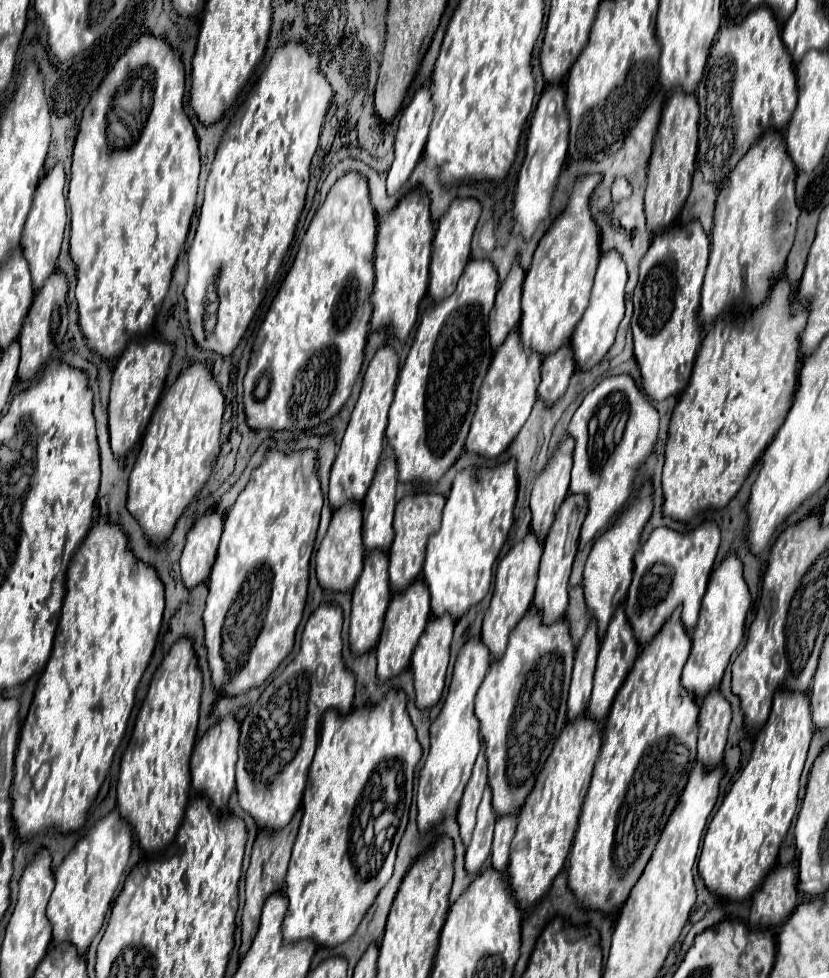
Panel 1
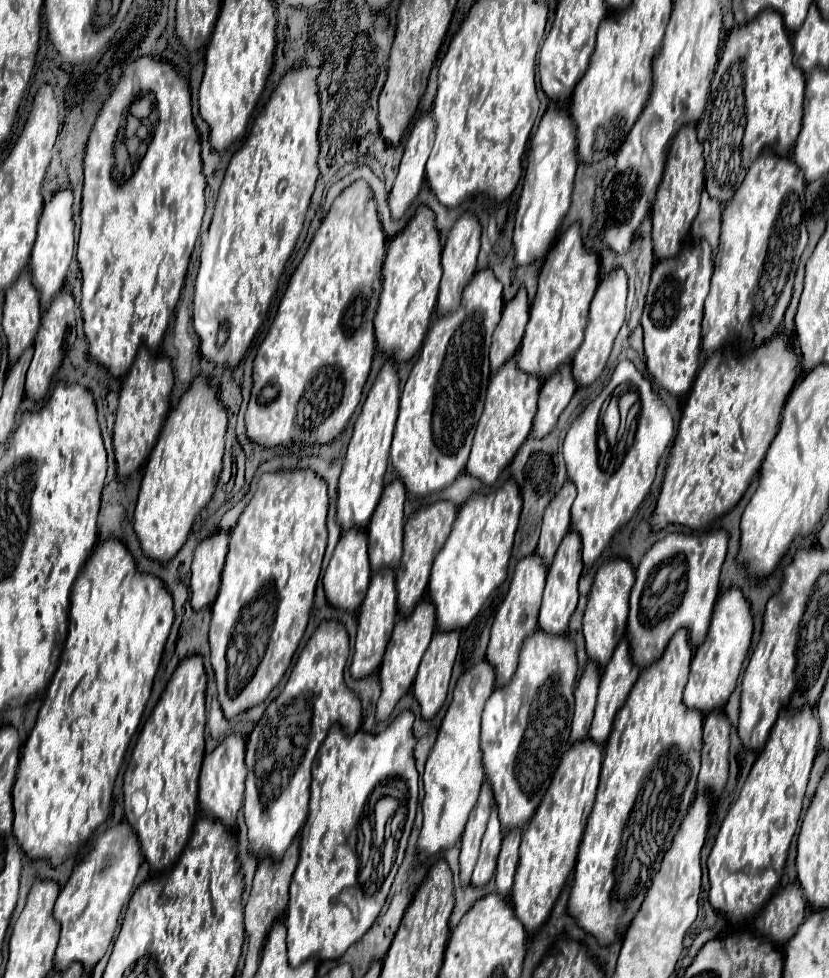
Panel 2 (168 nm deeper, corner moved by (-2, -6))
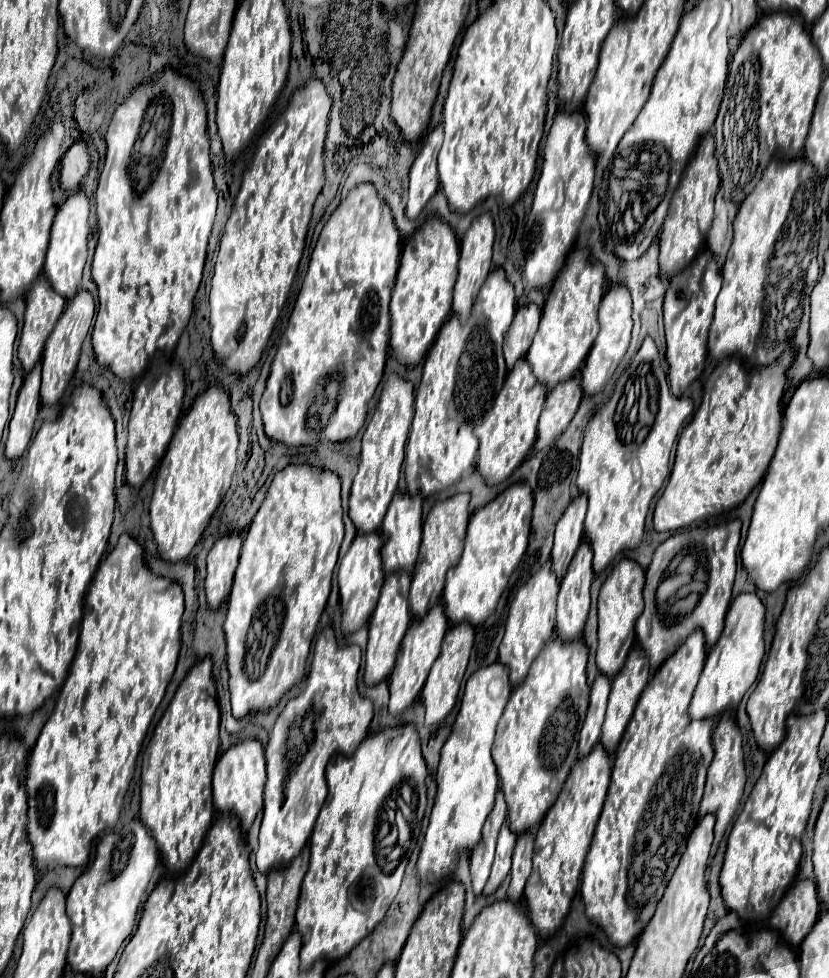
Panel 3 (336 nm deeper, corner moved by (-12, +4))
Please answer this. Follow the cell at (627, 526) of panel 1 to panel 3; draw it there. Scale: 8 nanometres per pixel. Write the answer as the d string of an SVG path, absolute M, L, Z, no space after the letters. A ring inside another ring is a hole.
M621 559L601 587L597 601L597 609L599 609L597 667L609 679L613 679L619 673L619 669L625 665L627 653L635 643L635 621L643 611L643 583L645 583L645 573L641 565L631 559Z

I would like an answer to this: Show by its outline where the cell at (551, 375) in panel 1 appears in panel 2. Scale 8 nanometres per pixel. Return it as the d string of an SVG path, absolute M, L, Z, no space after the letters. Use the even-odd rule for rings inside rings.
M571 365L559 367L543 383L541 395L539 395L539 409L537 409L535 423L533 423L533 433L531 433L533 437L541 439L555 427L557 417L567 407L567 403L571 401L575 391L577 391L577 383L571 375Z

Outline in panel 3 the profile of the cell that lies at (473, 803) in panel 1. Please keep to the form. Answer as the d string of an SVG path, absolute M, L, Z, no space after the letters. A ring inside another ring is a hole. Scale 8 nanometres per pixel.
M499 789L497 799L495 799L495 807L493 807L493 811L485 823L485 829L483 829L483 839L479 841L479 845L473 849L473 853L469 857L475 895L481 895L481 891L489 879L493 857L495 857L497 835L499 835L499 829L505 823L505 819L507 819L507 803L505 803L503 793Z

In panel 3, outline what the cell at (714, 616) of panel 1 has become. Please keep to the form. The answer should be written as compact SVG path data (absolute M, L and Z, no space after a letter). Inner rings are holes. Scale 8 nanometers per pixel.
M741 593L729 607L725 617L725 629L717 641L717 645L709 651L705 669L701 673L699 685L695 689L689 715L693 719L713 719L723 711L735 711L747 693L747 689L755 683L761 661L765 655L765 607L755 593Z

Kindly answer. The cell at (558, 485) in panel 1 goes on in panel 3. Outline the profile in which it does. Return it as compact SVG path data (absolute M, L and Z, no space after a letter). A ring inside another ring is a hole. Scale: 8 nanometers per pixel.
M581 493L577 499L571 501L571 505L565 509L563 517L557 523L555 545L551 553L551 569L557 575L557 579L563 579L577 547L583 543L585 511L587 511L587 497Z

